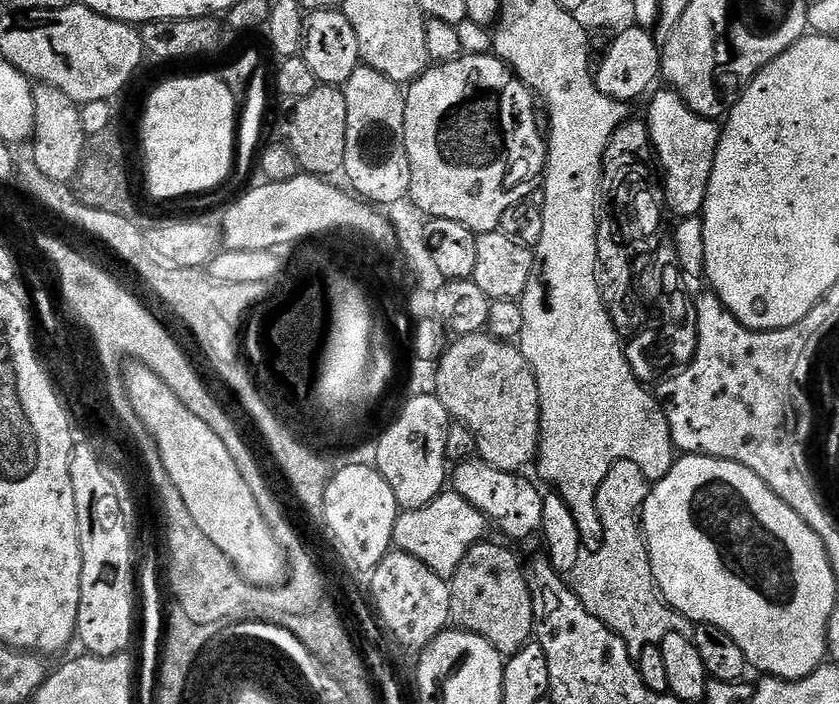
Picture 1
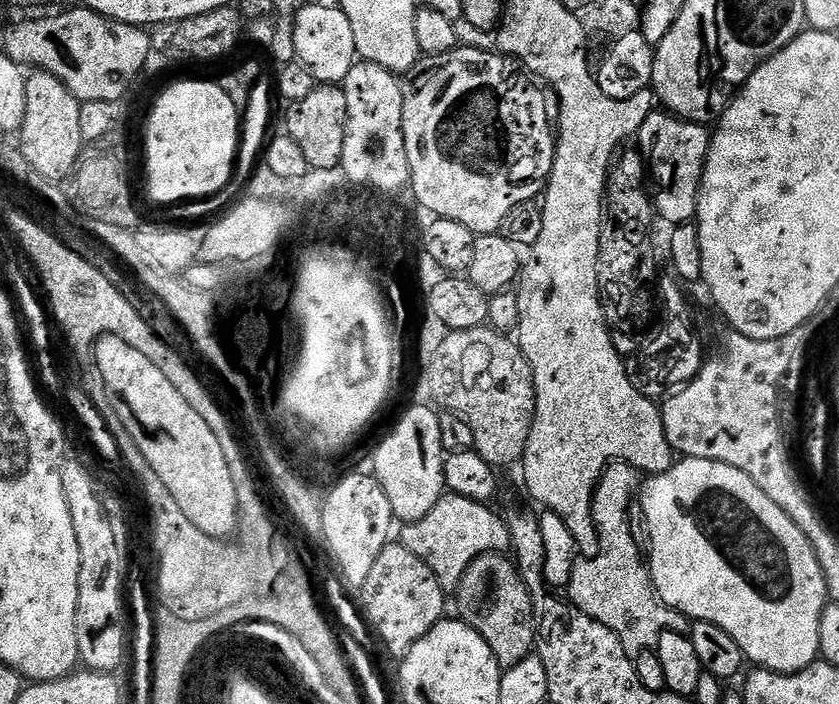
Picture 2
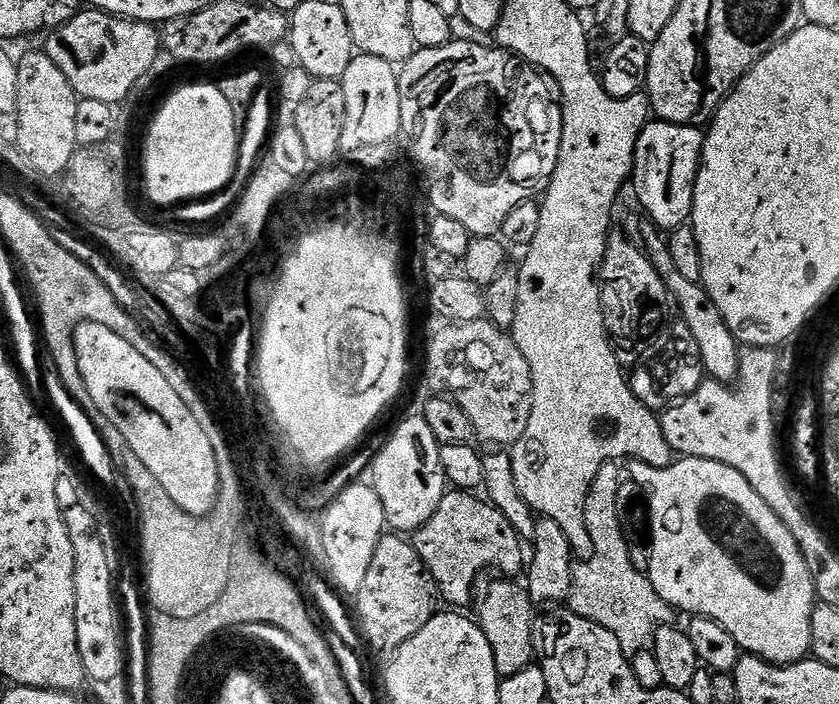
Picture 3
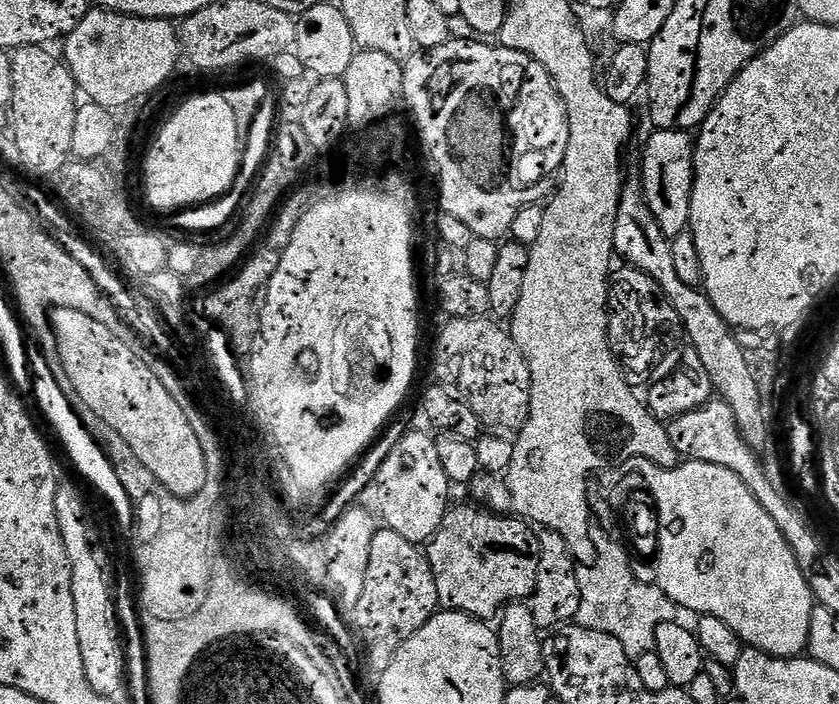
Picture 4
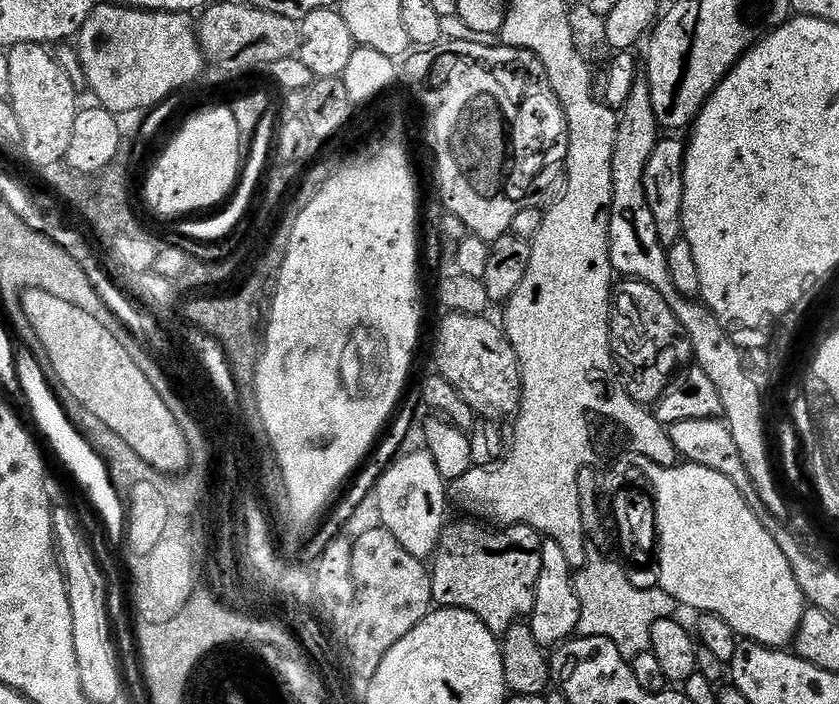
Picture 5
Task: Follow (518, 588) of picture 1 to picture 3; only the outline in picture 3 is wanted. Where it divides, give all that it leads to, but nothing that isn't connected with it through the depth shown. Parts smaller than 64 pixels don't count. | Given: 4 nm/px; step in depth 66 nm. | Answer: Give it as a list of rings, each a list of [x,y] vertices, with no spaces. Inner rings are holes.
[[[496,578],[480,600],[478,623],[482,634],[486,634],[486,642],[490,642],[490,650],[494,654],[494,666],[502,678],[533,667],[534,657],[538,652],[538,644],[534,639],[534,629],[538,624],[537,609],[528,597],[527,587],[520,585],[519,588],[516,583],[517,581],[512,578]]]

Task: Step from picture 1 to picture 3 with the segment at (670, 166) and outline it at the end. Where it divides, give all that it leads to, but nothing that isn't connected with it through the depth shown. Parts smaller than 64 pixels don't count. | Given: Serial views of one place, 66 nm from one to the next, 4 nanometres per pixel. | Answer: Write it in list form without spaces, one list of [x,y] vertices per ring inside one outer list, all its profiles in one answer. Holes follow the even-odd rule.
[[[653,119],[638,138],[630,184],[636,187],[636,200],[644,207],[643,215],[665,233],[670,234],[691,221],[704,137],[705,133],[697,125]]]

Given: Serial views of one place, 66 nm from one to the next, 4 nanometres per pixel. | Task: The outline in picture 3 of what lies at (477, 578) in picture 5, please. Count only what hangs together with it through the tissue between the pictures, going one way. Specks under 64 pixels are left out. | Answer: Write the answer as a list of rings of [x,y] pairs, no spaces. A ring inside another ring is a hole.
[[[468,490],[445,491],[442,502],[433,507],[432,517],[414,533],[414,543],[426,570],[430,570],[439,599],[456,610],[464,610],[471,602],[472,583],[479,572],[497,568],[501,577],[516,578],[526,568],[525,545],[514,526],[506,522],[506,514]]]

